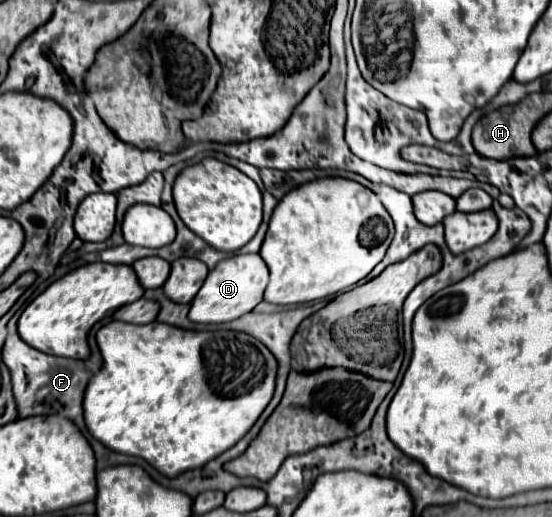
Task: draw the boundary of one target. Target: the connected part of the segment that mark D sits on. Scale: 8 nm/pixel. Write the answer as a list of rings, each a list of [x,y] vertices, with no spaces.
[[[236,254],[230,258],[224,258],[216,264],[216,268],[210,270],[208,278],[204,280],[204,286],[200,288],[200,294],[192,300],[190,308],[190,320],[202,322],[202,324],[222,324],[236,320],[244,316],[246,312],[254,310],[258,302],[262,302],[262,294],[268,284],[268,266],[260,258],[260,254]]]

